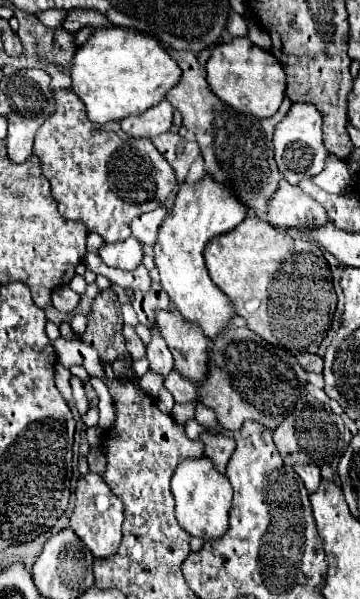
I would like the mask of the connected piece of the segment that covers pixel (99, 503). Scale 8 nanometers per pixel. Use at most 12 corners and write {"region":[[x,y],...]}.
{"region":[[104,478],[76,484],[70,528],[94,558],[118,550],[124,508]]}

